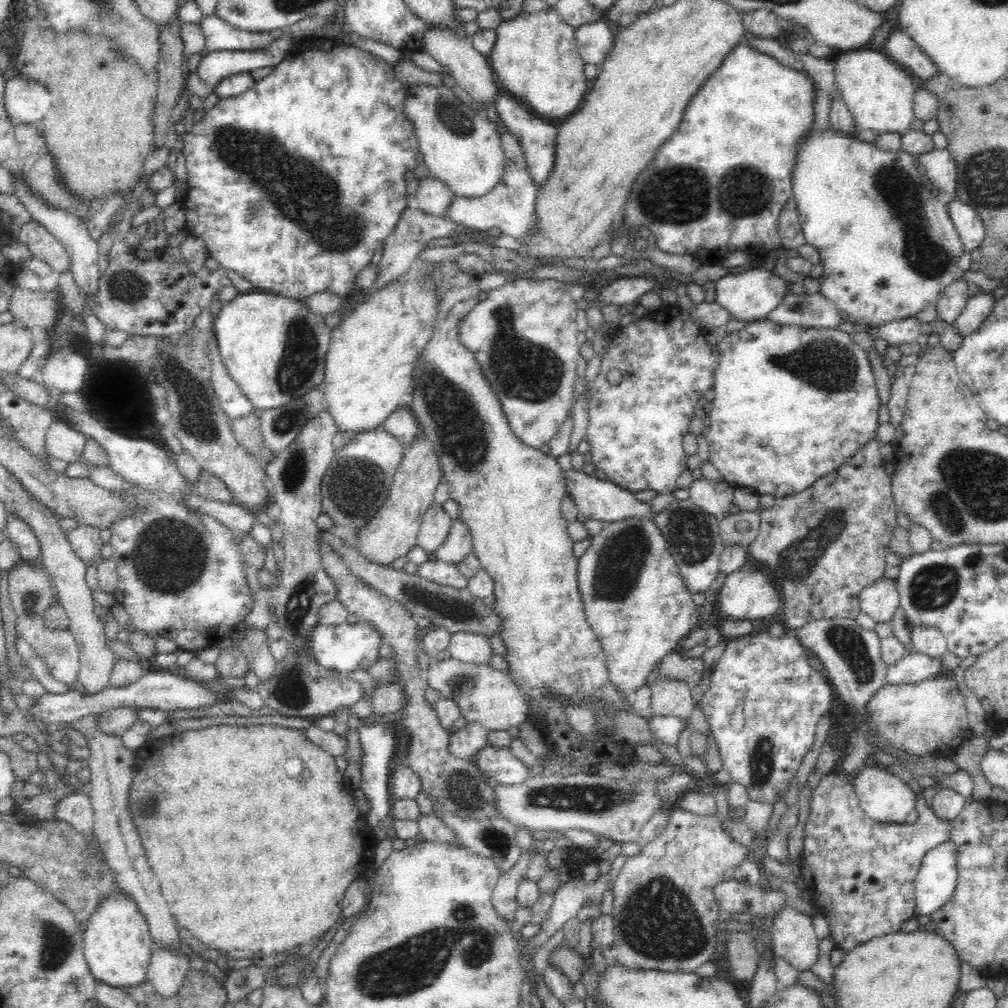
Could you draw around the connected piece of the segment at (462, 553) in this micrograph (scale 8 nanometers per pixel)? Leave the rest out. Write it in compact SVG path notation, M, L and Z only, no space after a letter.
M457 519L451 524L446 540L438 550L435 550L433 557L446 564L457 565L472 552L473 542L470 531L460 519Z

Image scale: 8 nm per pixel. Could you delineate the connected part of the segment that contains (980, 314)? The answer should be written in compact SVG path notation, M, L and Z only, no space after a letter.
M983 291L978 296L970 298L958 318L952 322L958 334L962 335L962 338L972 334L990 314L994 302L991 294L985 294Z

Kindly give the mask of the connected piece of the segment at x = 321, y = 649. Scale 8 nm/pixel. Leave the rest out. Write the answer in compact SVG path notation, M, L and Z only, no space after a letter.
M359 620L356 624L342 623L336 626L318 624L308 632L308 645L312 651L312 659L318 666L335 671L348 672L366 669L378 660L378 648L384 644L384 638L370 623Z

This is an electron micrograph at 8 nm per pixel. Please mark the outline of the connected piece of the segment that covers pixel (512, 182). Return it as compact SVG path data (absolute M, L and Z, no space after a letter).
M484 104L483 108L486 119L493 122L500 135L505 158L504 174L501 181L484 196L468 198L455 195L452 202L448 204L447 214L444 218L472 230L488 232L498 227L503 234L514 237L514 239L526 239L537 228L534 208L537 186L533 183L529 173L528 163L519 140L510 131L506 131L507 127L500 120L495 104Z

